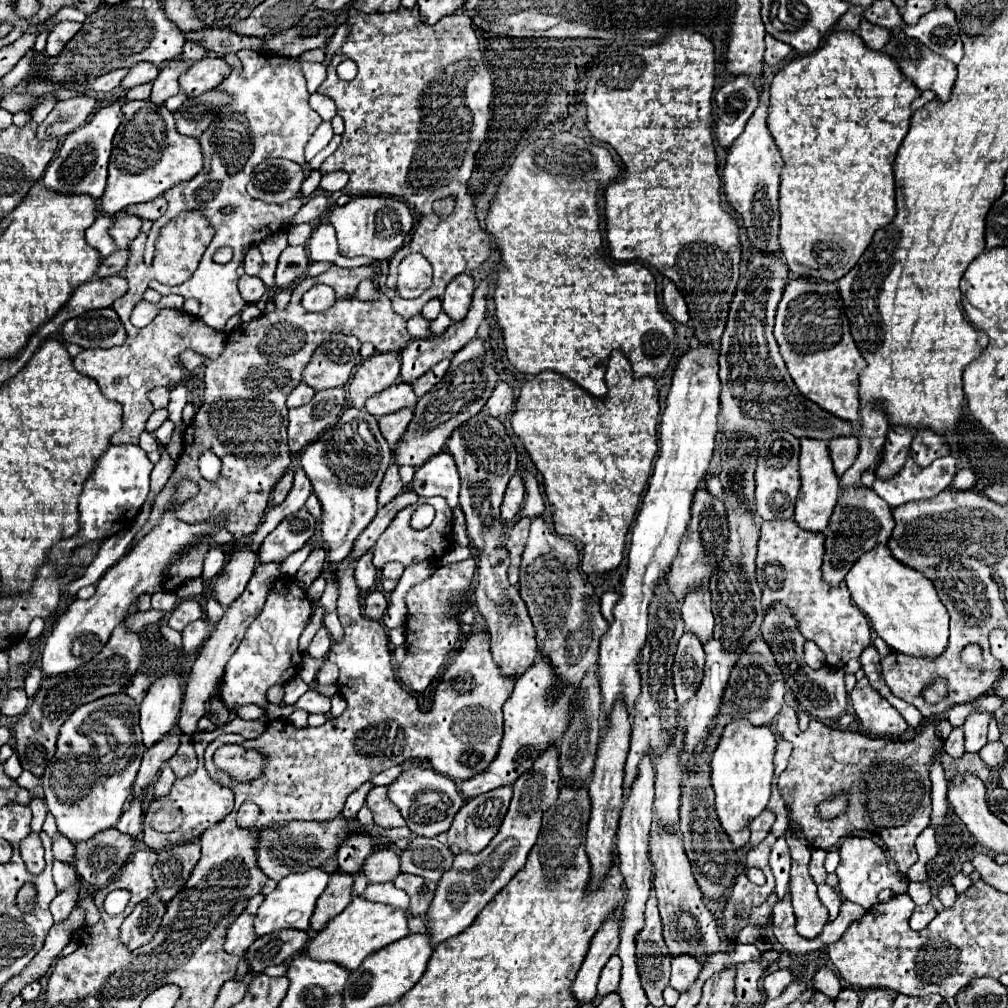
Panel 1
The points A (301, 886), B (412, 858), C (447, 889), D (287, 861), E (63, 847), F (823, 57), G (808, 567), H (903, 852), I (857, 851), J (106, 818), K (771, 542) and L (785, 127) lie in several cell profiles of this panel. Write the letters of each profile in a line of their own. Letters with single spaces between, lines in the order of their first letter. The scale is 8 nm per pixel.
A
B
C
D
E
F L
G K
H
I
J

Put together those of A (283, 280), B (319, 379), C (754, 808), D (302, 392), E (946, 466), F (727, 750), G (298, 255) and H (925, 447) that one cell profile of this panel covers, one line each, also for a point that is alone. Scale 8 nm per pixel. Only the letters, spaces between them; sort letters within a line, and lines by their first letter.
A G
B
C F
D
E
H

